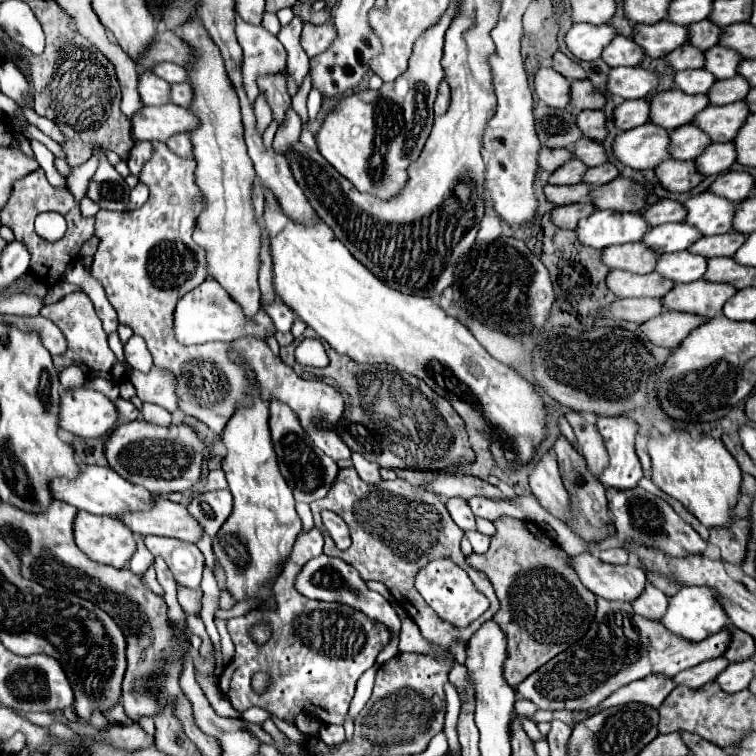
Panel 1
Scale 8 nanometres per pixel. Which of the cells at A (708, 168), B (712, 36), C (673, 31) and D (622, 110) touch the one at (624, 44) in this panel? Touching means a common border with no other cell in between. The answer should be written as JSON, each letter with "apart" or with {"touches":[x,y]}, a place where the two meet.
{"A":"apart","B":"apart","C":{"touches":[638,45]},"D":"apart"}

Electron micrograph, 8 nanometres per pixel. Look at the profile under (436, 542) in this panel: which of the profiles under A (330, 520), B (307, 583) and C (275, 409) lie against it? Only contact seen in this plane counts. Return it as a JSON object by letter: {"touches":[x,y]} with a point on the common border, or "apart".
{"A":{"touches":[346,525]},"B":{"touches":[348,563]},"C":{"touches":[328,490]}}

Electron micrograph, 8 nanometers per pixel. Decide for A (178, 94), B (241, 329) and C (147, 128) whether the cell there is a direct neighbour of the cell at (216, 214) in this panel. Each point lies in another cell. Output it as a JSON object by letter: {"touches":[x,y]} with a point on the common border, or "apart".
{"A":{"touches":[193,93]},"B":{"touches":[233,297]},"C":{"touches":[198,119]}}

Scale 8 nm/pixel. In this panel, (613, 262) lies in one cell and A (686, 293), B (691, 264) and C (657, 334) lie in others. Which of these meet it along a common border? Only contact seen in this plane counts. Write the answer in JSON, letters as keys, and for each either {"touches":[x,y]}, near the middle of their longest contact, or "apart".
{"A":"apart","B":{"touches":[656,262]},"C":"apart"}

